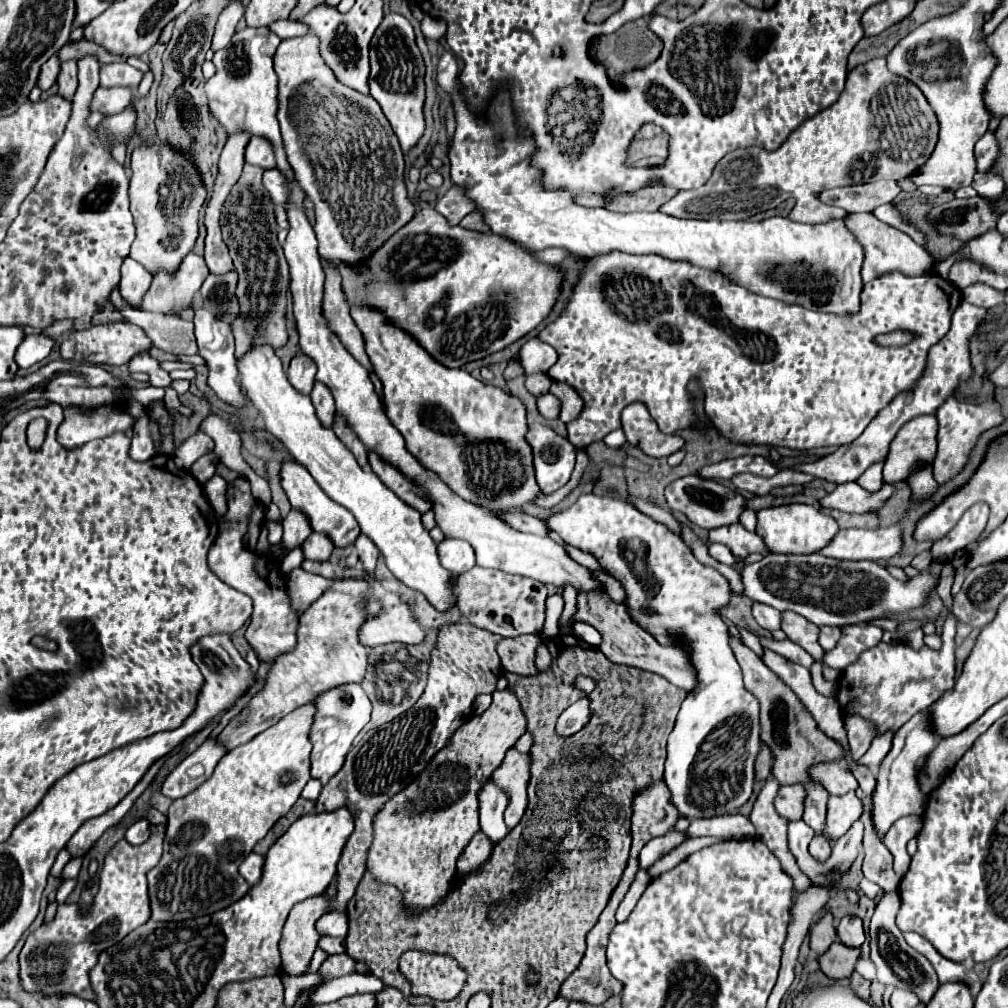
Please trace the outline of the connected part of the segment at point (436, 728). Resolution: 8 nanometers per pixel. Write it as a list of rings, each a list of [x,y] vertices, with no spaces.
[[[449,624],[439,628],[436,646],[430,656],[427,686],[417,704],[385,726],[369,730],[347,754],[339,774],[335,774],[321,790],[315,804],[317,812],[349,808],[355,818],[355,832],[345,844],[337,866],[337,896],[333,910],[345,908],[355,894],[367,866],[367,852],[373,844],[373,818],[385,802],[407,788],[433,760],[437,750],[449,746],[455,730],[473,716],[471,704],[479,694],[491,694],[501,676],[501,662],[495,652],[499,634],[491,634],[473,624]]]

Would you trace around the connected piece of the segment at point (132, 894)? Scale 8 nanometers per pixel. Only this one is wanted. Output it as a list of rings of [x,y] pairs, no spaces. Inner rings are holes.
[[[161,828],[153,830],[149,842],[131,846],[119,840],[105,858],[101,870],[99,892],[93,898],[87,914],[79,914],[77,904],[59,904],[57,914],[51,922],[45,922],[25,940],[19,954],[19,980],[25,992],[49,996],[79,996],[95,1002],[97,994],[89,984],[89,970],[97,964],[97,958],[109,946],[121,942],[131,930],[145,924],[151,918],[149,896],[147,896],[147,872],[157,866],[163,854]]]

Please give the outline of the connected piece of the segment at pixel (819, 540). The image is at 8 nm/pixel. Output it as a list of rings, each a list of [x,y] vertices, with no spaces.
[[[793,503],[789,506],[765,508],[757,512],[757,534],[763,538],[769,552],[785,552],[785,554],[809,554],[819,552],[829,544],[839,531],[836,521],[818,508],[804,503]]]

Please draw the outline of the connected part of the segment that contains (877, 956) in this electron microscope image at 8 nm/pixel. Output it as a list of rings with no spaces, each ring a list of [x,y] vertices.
[[[898,891],[884,893],[875,907],[874,914],[869,926],[869,936],[871,936],[871,960],[877,966],[877,978],[881,984],[891,984],[895,988],[905,988],[913,990],[921,1002],[927,1005],[927,1002],[933,998],[935,990],[939,988],[937,974],[933,974],[933,966],[917,954],[917,950],[909,948],[905,942],[901,930],[897,928],[896,916],[901,906],[901,898]]]

